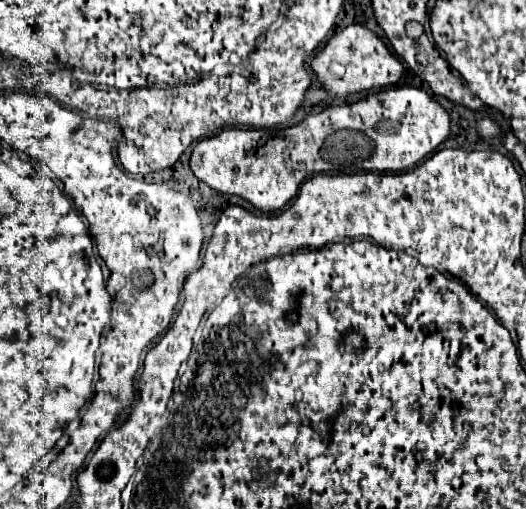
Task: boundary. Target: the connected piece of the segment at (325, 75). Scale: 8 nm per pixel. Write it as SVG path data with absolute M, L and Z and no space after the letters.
M358 24L334 34L328 40L328 44L310 60L310 68L316 72L320 86L334 98L394 86L404 72L402 64L388 52L384 42L376 34Z

